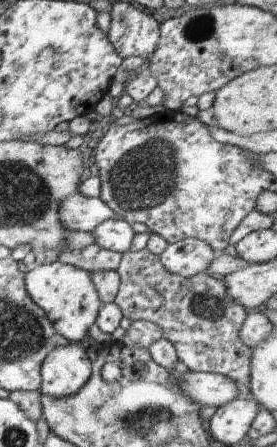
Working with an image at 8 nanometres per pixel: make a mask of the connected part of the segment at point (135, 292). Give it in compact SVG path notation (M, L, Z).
M146 248L140 251L128 251L123 254L119 268L120 285L115 302L122 310L122 316L132 321L145 319L158 324L176 350L178 360L185 363L189 371L219 373L236 382L240 391L239 398L249 397L250 391L250 356L251 349L241 340L240 330L248 312L227 294L223 281L216 280L205 273L192 277L169 272L160 261L160 255L149 252Z

